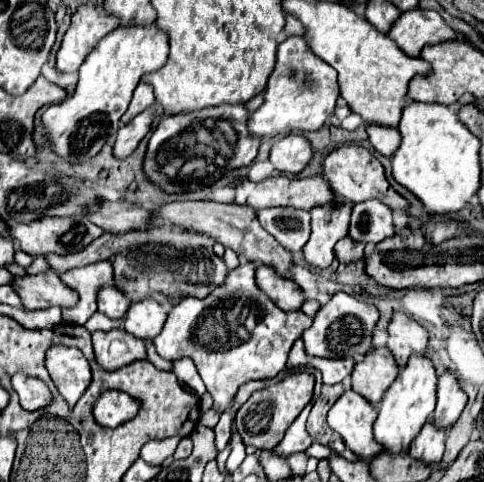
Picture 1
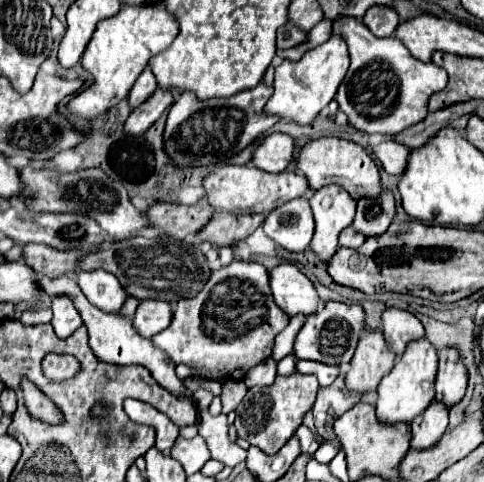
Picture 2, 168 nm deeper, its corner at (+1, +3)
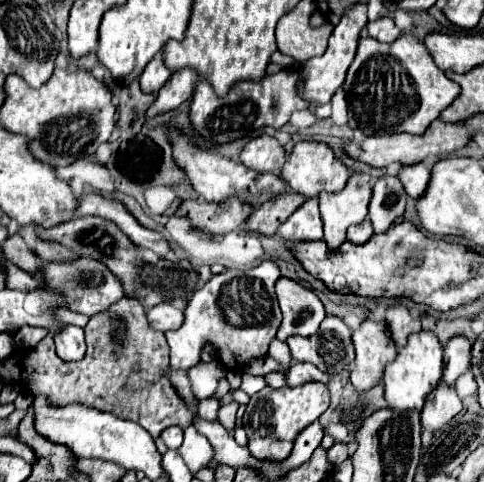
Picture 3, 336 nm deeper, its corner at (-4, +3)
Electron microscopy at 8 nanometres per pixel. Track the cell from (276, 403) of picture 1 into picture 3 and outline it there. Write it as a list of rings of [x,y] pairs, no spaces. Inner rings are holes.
[[[304,383],[298,387],[264,387],[250,397],[244,413],[244,431],[248,435],[248,449],[258,459],[282,461],[290,455],[296,435],[316,421],[328,407],[330,395],[324,383]]]

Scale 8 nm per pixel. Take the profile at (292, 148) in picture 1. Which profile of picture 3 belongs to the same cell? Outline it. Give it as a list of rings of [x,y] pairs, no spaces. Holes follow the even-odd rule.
[[[258,135],[244,147],[240,161],[258,173],[280,175],[282,163],[286,163],[286,149],[278,143],[278,139],[270,135]]]

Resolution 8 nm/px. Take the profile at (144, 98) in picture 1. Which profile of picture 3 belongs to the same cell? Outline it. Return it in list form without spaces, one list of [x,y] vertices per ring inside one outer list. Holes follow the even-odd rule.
[[[162,51],[158,53],[158,55],[154,55],[154,59],[146,65],[146,69],[144,69],[144,73],[140,75],[140,89],[144,91],[144,93],[152,93],[152,95],[156,95],[160,89],[162,89],[162,85],[170,79],[170,69],[166,69],[166,65],[164,65],[164,55],[162,55]]]

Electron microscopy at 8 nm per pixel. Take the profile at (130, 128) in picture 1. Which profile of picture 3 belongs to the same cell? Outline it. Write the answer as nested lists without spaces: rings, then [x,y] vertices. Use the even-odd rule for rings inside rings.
[[[182,69],[176,71],[166,85],[158,91],[156,101],[150,105],[150,109],[146,111],[146,117],[156,117],[160,113],[172,111],[176,109],[180,103],[188,101],[192,91],[194,91],[194,83],[198,81],[198,75],[192,69]]]

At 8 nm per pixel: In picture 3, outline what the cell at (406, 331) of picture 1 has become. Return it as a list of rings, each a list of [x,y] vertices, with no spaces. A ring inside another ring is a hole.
[[[392,305],[386,311],[386,323],[388,323],[388,329],[390,329],[392,339],[398,349],[402,349],[406,345],[408,335],[422,331],[420,319],[414,319],[404,305]]]

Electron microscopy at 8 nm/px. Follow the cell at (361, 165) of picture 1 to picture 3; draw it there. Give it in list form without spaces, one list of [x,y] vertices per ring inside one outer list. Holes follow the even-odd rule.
[[[318,141],[296,143],[290,159],[286,161],[286,165],[282,169],[282,177],[290,185],[290,189],[304,197],[316,197],[320,191],[342,191],[350,173],[354,173],[354,171],[348,169],[340,159],[334,157],[332,147],[326,143],[318,143]]]

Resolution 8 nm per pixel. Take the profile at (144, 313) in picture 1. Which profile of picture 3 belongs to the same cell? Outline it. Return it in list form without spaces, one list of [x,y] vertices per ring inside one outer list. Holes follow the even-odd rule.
[[[162,301],[158,305],[154,305],[152,309],[146,311],[148,323],[152,329],[156,331],[170,331],[170,329],[178,329],[184,323],[184,315],[182,309],[174,307],[170,301]]]

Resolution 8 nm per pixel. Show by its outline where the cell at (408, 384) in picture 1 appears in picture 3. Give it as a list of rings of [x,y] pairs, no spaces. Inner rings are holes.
[[[420,331],[408,337],[406,347],[398,353],[396,361],[390,363],[384,371],[384,395],[388,401],[388,407],[394,411],[408,411],[416,409],[422,411],[430,391],[434,391],[436,383],[442,377],[442,343],[434,333]]]

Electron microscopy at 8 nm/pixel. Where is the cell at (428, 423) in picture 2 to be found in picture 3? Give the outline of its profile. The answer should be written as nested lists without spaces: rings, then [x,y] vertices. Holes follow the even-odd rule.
[[[444,381],[438,383],[438,387],[428,395],[426,405],[420,413],[420,421],[424,429],[438,431],[442,429],[454,415],[458,415],[462,409],[460,397],[456,395],[454,387],[448,387]]]

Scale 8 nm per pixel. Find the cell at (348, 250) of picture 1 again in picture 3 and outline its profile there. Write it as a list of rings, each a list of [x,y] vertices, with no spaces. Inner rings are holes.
[[[362,221],[362,223],[352,225],[352,227],[348,229],[348,239],[350,239],[352,243],[358,243],[358,245],[366,243],[366,239],[370,239],[372,235],[374,235],[374,231],[372,231],[372,227],[370,227],[368,221]]]

